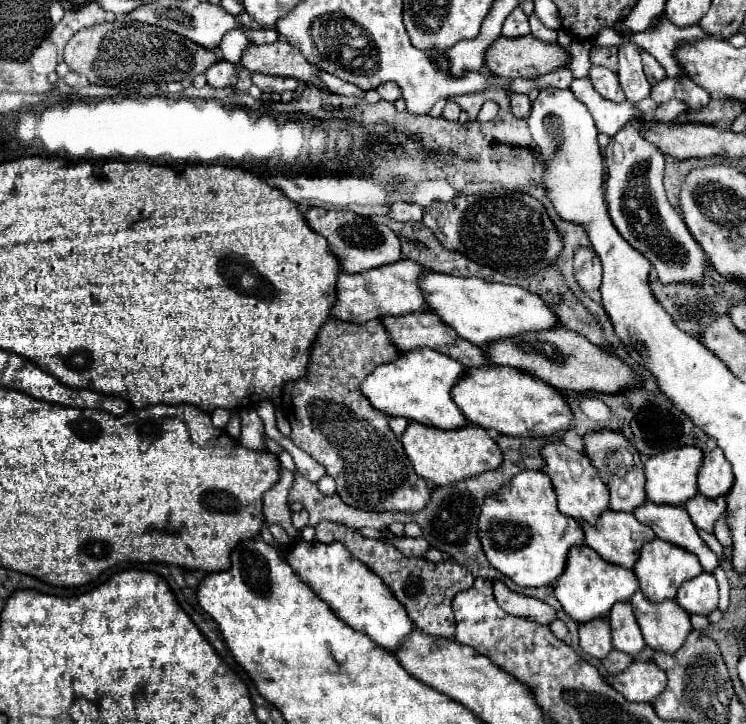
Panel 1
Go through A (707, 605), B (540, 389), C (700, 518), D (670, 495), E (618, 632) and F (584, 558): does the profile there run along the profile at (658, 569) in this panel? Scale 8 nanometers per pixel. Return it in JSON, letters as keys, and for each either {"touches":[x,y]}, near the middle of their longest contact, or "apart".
{"A":{"touches":[684,583]},"B":"apart","C":"apart","D":"apart","E":"apart","F":{"touches":[637,579]}}

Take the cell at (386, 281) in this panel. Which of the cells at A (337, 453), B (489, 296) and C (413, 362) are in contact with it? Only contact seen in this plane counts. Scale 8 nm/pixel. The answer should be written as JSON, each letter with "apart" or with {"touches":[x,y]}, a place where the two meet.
{"A":{"touches":[354,321]},"B":{"touches":[422,291]},"C":"apart"}

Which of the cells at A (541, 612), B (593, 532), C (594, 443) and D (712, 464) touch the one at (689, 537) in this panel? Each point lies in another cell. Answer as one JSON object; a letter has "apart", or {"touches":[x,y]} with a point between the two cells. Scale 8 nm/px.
{"A":"apart","B":{"touches":[645,524]},"C":{"touches":[640,505]},"D":"apart"}

